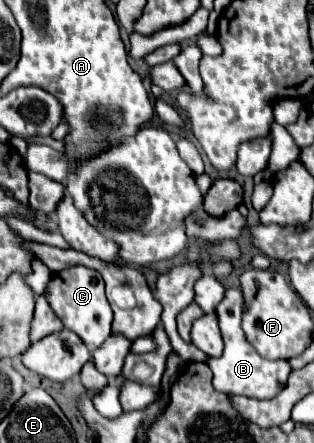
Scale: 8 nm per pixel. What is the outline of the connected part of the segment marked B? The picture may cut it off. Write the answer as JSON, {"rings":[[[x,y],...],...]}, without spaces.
{"rings":[[[230,288],[226,292],[224,300],[216,308],[218,324],[220,324],[222,338],[224,338],[224,352],[222,352],[222,356],[208,360],[208,366],[214,372],[212,384],[216,390],[220,390],[224,394],[238,394],[238,396],[248,396],[248,398],[256,398],[256,400],[266,400],[266,398],[276,396],[284,388],[292,368],[290,368],[288,360],[278,360],[278,362],[264,360],[252,348],[252,344],[248,344],[248,340],[240,328],[242,306],[244,306],[242,292],[238,288]]]}

